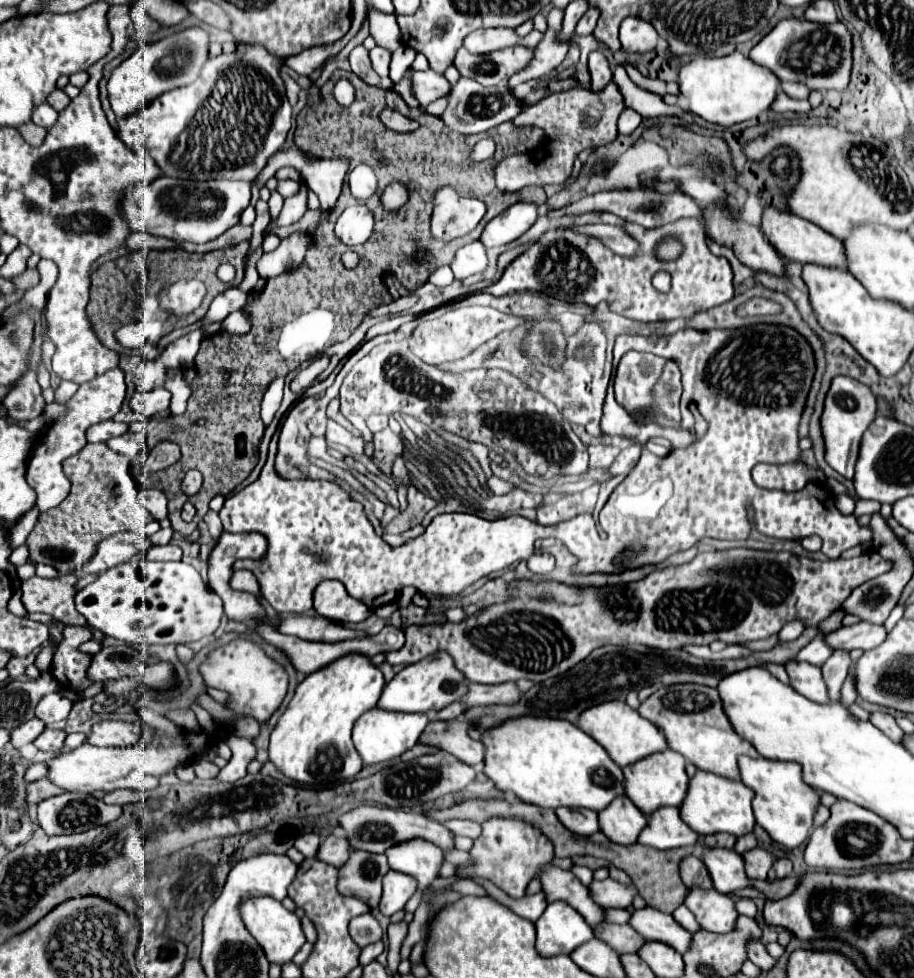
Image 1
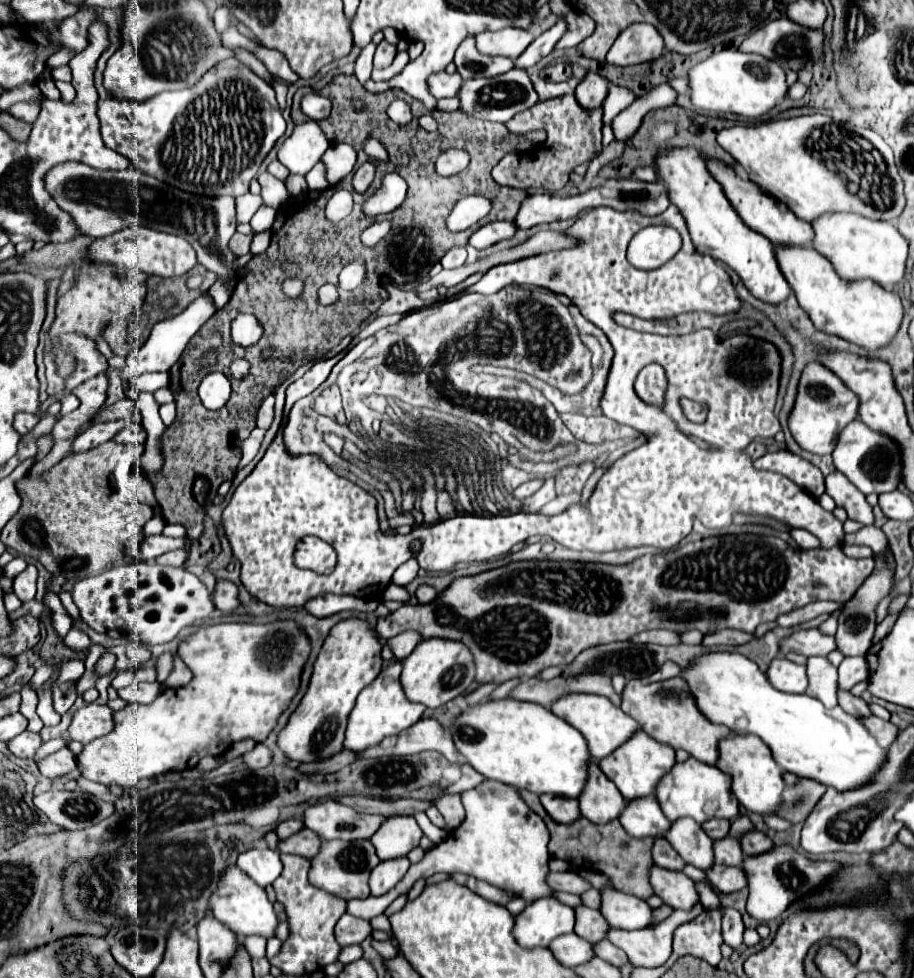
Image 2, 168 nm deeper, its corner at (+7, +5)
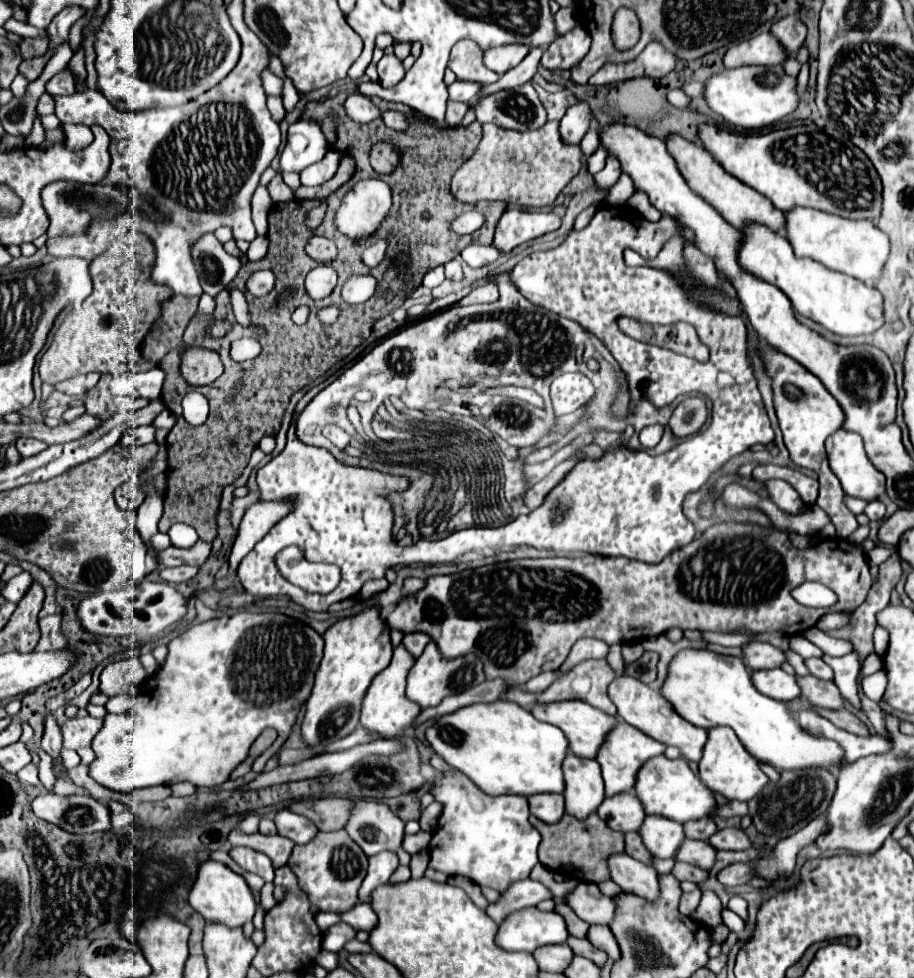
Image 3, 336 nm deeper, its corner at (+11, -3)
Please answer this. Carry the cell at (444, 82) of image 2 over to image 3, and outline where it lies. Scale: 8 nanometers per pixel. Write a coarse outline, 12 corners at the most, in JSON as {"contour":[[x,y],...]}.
{"contour":[[456,80],[448,86],[450,100],[470,102],[480,84]]}

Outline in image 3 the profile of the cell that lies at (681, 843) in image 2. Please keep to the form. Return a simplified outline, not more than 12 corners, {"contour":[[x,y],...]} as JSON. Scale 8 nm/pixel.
{"contour":[[646,816],[640,836],[656,858],[676,860],[684,826]]}

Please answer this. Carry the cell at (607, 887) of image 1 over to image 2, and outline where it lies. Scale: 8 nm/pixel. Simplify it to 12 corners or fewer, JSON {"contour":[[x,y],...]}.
{"contour":[[548,872],[546,884],[554,890],[582,894],[590,888],[574,872]]}

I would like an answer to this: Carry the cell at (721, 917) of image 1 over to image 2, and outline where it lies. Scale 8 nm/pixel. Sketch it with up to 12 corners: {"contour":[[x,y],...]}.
{"contour":[[652,866],[650,886],[662,902],[688,910],[698,902],[694,880]]}

